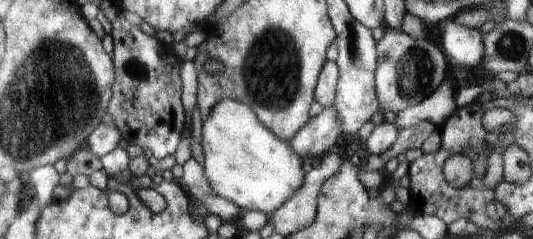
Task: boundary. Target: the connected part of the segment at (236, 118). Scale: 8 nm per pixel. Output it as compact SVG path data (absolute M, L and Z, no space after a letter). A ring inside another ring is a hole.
M227 98L217 104L215 109L211 111L211 115L203 121L202 131L207 177L213 189L223 199L229 200L233 205L240 207L242 212L257 210L271 215L303 183L309 164L303 161L301 155L295 153L290 142L277 138L272 131L269 131L261 123L258 115L243 102Z

